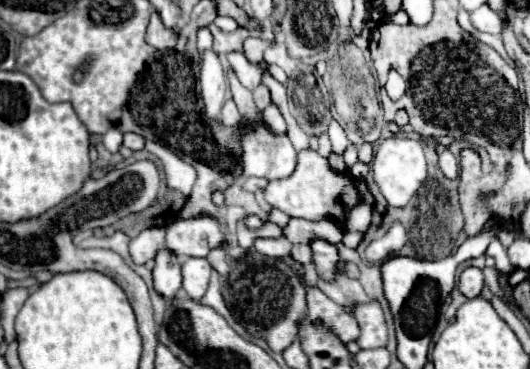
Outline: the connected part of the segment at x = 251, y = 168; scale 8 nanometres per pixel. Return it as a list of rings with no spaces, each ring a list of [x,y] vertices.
[[[244,124],[242,136],[242,164],[244,178],[260,176],[266,180],[278,180],[292,176],[296,168],[298,152],[292,148],[286,134],[272,134],[264,126]]]

